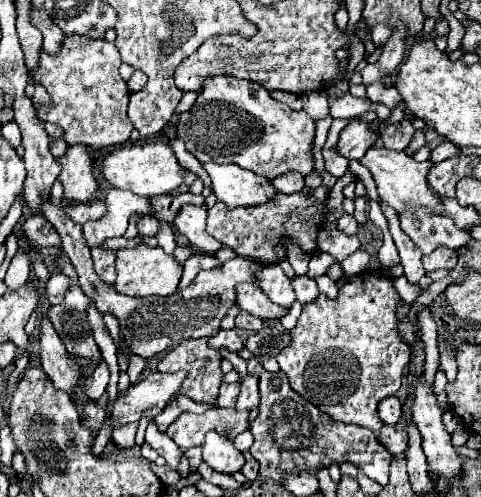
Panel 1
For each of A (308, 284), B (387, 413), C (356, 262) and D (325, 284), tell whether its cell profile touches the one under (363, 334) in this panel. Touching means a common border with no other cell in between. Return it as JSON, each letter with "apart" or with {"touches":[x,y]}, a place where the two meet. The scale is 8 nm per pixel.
{"A":{"touches":[312,301]},"B":{"touches":[378,405]},"C":{"touches":[358,273]},"D":{"touches":[329,296]}}

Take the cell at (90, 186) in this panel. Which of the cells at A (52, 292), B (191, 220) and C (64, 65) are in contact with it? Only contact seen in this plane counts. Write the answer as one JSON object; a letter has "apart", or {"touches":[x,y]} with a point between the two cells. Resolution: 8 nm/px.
{"A":"apart","B":"apart","C":{"touches":[79,144]}}

